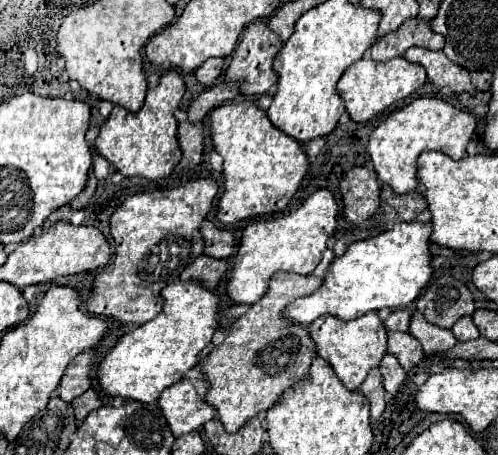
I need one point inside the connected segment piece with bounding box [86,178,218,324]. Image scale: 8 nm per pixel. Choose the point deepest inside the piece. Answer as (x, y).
(156, 234)

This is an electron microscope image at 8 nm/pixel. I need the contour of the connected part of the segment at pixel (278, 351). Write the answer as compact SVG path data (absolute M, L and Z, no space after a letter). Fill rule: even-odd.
M276 274L264 298L252 304L252 308L230 326L230 334L222 346L210 352L202 366L210 382L208 402L218 410L218 418L228 432L238 432L250 418L278 404L284 392L296 382L308 378L310 364L316 358L316 344L308 328L288 320L284 310L296 298L312 294L320 282L324 280L312 274Z

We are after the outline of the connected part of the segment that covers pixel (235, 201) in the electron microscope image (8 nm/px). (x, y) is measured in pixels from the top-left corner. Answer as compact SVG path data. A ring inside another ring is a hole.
M234 100L218 106L210 122L214 148L224 158L224 194L218 204L220 222L232 224L256 214L284 210L308 174L310 160L304 152L304 144L276 130L266 110L252 100L242 100L238 104Z

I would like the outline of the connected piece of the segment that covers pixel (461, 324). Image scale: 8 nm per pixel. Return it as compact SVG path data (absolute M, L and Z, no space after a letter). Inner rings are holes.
M470 316L460 318L460 320L452 326L452 332L454 332L454 336L458 338L458 342L474 340L474 338L478 338L478 336L480 336L480 332L476 330L476 326L474 326L474 322L472 322L472 318L470 318Z

